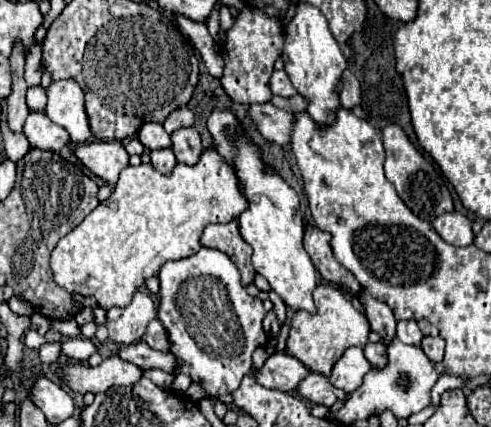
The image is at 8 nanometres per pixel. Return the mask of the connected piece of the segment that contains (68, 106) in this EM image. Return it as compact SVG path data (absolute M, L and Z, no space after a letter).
M52 80L50 88L46 88L48 104L46 116L62 126L72 142L86 142L90 140L92 132L88 126L88 116L84 108L84 92L78 82L74 80Z

